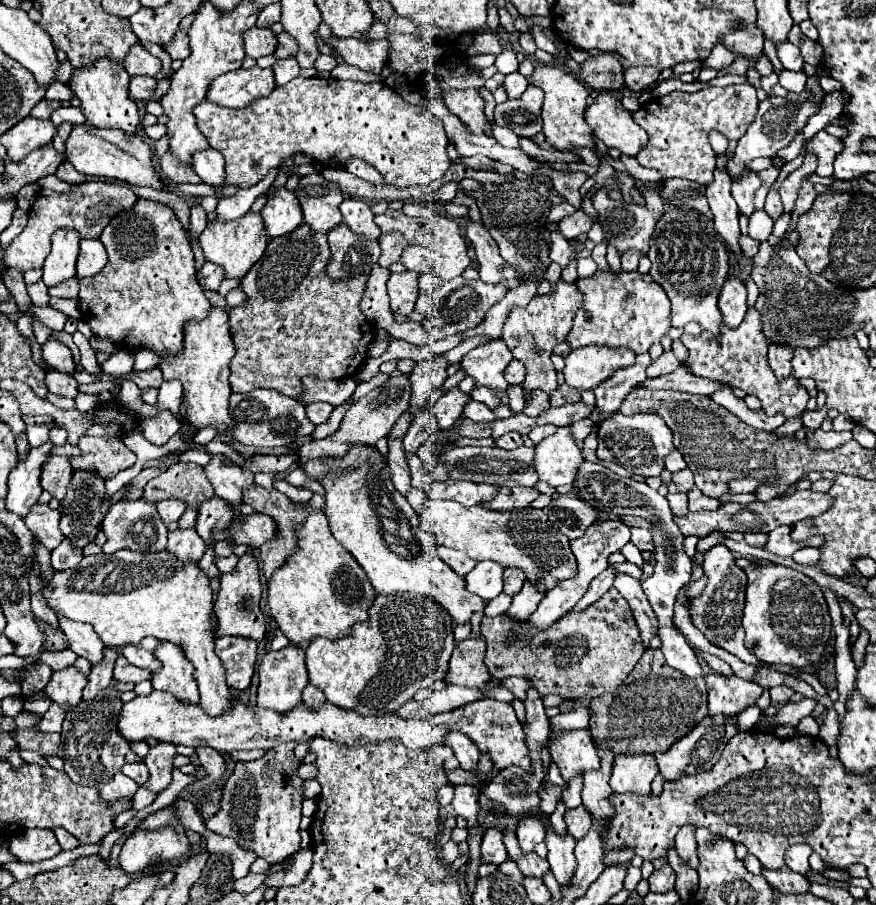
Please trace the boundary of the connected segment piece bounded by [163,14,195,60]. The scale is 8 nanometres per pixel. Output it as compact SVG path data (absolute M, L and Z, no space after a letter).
M195 14L183 18L173 42L169 42L167 46L163 46L163 50L173 58L173 60L185 60L189 56L189 38L187 38L187 30L191 28L191 22L193 22Z

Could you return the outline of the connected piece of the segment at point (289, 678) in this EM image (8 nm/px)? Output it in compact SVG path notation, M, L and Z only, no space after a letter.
M285 646L277 652L269 650L259 666L259 692L257 692L257 704L263 708L271 708L277 712L287 712L299 706L301 692L307 684L307 668L305 668L305 652L299 646Z

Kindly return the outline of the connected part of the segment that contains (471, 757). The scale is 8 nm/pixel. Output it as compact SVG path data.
M449 732L447 734L447 746L453 748L455 758L461 762L463 770L473 770L477 774L477 764L479 764L479 750L473 742L469 742L463 734Z

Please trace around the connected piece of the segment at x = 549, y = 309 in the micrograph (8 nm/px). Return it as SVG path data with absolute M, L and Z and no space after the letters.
M559 278L555 284L551 284L549 294L535 296L525 308L515 306L509 310L505 326L503 326L503 340L511 348L513 356L517 360L521 360L527 368L527 376L523 382L527 396L531 396L531 392L537 388L545 390L547 394L551 394L557 388L557 372L555 372L549 356L551 356L553 346L563 342L565 336L569 334L571 322L581 306L583 306L583 296L579 294L579 288L575 284L563 282Z

